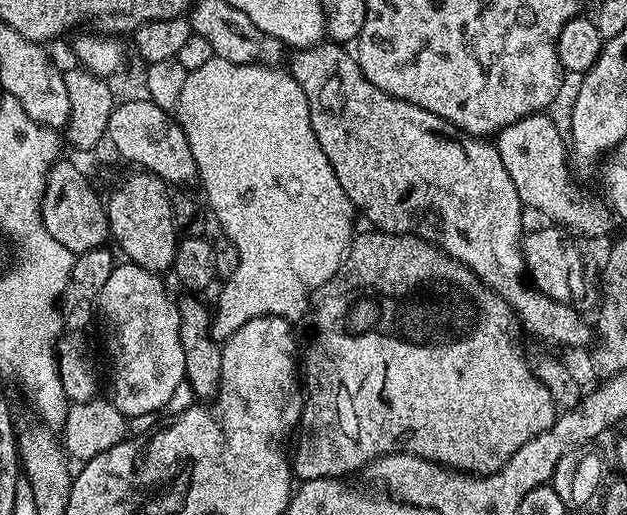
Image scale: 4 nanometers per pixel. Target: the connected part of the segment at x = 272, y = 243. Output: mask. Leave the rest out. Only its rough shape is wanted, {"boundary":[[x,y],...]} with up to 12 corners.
{"boundary":[[214,56],[176,120],[237,267],[219,343],[304,319],[355,237],[292,74]]}

